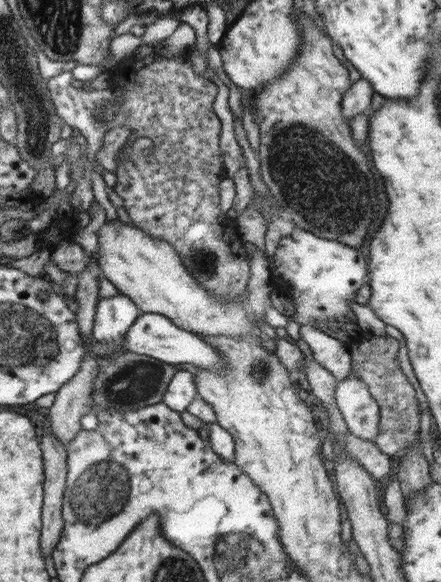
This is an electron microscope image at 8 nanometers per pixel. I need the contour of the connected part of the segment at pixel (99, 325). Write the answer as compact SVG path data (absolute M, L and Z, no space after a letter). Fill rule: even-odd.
M122 293L111 297L100 297L95 309L92 336L107 348L102 358L113 359L125 353L127 350L123 342L127 330L143 311L129 296Z

